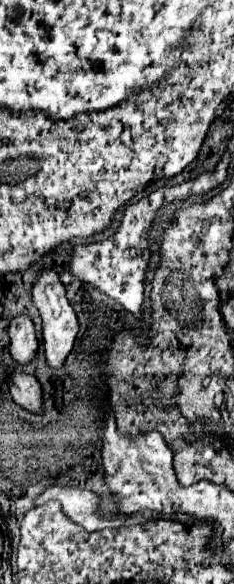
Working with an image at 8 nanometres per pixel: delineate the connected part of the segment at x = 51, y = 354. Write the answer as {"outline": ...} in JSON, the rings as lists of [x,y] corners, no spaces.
{"outline":[[[45,267],[37,275],[37,279],[33,281],[33,287],[31,287],[31,297],[33,297],[33,303],[39,309],[39,315],[41,315],[41,321],[43,321],[43,347],[45,347],[47,363],[51,367],[61,367],[65,357],[73,349],[75,335],[79,331],[79,323],[77,323],[73,307],[69,305],[69,301],[65,297],[65,287],[59,281],[59,275],[55,273],[55,269]]]}

